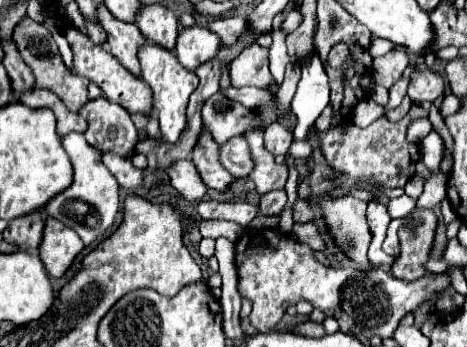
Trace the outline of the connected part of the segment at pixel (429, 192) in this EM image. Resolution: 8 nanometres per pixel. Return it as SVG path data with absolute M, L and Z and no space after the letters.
M445 173L431 175L431 179L425 181L425 189L423 189L421 197L417 199L417 207L419 209L433 209L437 205L437 201L441 201L445 197L445 189L447 189Z

